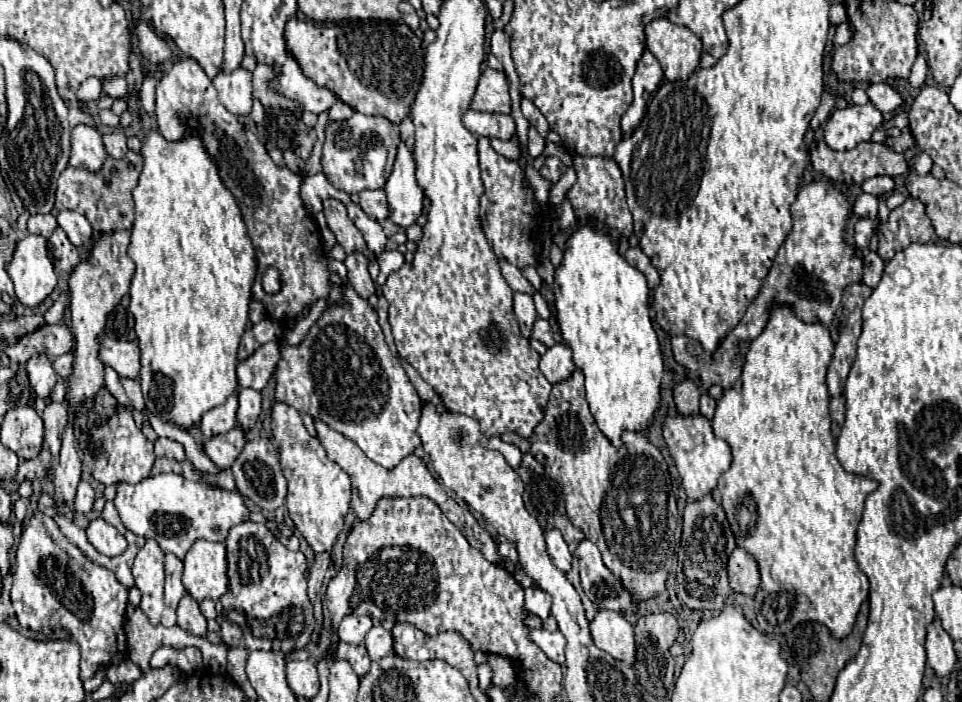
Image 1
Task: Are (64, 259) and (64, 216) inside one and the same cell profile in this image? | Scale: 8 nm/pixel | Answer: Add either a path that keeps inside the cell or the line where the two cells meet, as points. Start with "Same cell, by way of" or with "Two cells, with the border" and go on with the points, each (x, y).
Two cells, with the border (58, 228), (63, 229), (67, 237), (69, 237), (69, 241), (78, 248)

